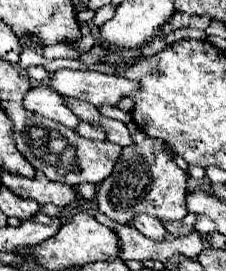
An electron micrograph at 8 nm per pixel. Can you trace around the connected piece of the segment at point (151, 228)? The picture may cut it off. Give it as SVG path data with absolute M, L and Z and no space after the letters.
M136 216L136 220L134 220L134 226L146 236L146 238L150 238L150 240L164 240L164 236L166 236L166 230L164 230L164 226L162 226L162 222L158 220L158 218L152 218L152 216Z

